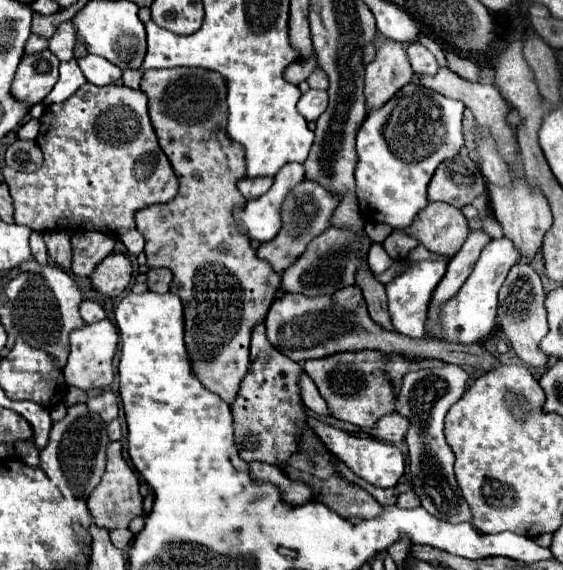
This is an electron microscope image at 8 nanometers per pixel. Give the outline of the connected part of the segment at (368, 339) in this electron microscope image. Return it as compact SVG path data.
M351 285L345 289L339 289L333 295L321 295L321 297L305 297L305 295L293 295L285 293L281 299L273 301L267 319L267 337L279 349L281 353L289 355L293 361L307 361L307 359L321 359L333 353L341 351L363 351L363 349L375 349L381 353L407 353L413 357L429 357L429 359L441 359L445 363L453 365L469 365L477 367L481 371L493 371L499 365L499 359L485 351L479 343L471 345L455 345L449 341L425 341L425 339L411 339L401 333L389 333L381 331L377 323L367 313L365 299L361 295L359 285Z

